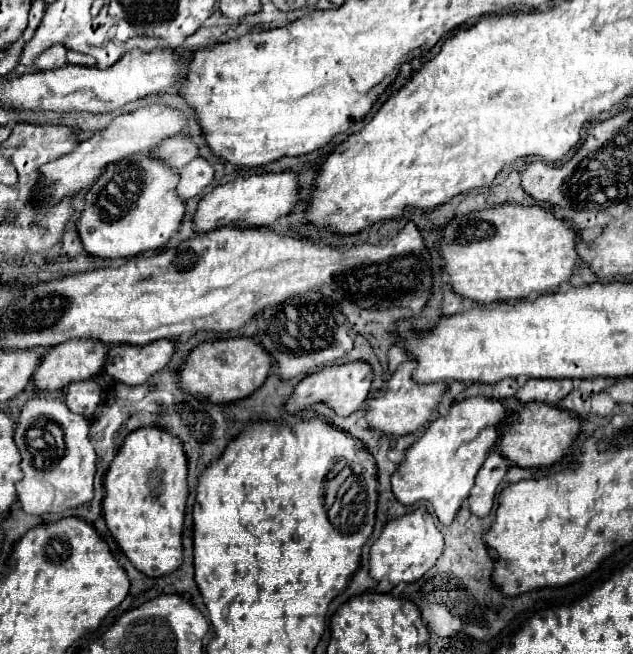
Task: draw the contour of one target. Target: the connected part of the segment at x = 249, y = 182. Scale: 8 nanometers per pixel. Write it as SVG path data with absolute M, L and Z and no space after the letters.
M269 172L253 174L247 178L237 178L225 186L213 188L205 194L197 206L195 214L195 232L209 232L223 228L231 222L241 226L269 226L277 218L291 214L299 202L299 174L297 172Z

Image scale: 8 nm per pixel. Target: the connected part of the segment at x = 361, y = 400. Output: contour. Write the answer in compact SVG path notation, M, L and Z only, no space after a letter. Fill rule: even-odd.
M355 360L355 362L347 362L347 364L337 364L337 366L325 366L319 372L305 376L299 382L299 386L295 386L295 392L293 392L291 400L287 402L287 410L295 412L295 410L301 410L315 402L327 402L339 416L351 416L357 410L361 410L361 406L365 404L371 384L373 384L373 368L365 360Z

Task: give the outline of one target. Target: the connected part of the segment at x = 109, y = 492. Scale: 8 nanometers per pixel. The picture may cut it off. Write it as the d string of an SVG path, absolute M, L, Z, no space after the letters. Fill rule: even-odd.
M159 426L133 430L115 454L103 486L103 518L133 566L147 576L163 576L179 568L183 562L181 532L189 494L183 442Z

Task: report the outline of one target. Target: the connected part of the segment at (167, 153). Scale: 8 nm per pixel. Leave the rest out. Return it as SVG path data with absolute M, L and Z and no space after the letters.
M179 134L179 136L165 140L153 152L157 154L157 158L165 158L165 162L175 166L175 168L185 166L187 162L191 162L193 158L199 156L197 144L193 142L191 136L185 136L185 134Z

